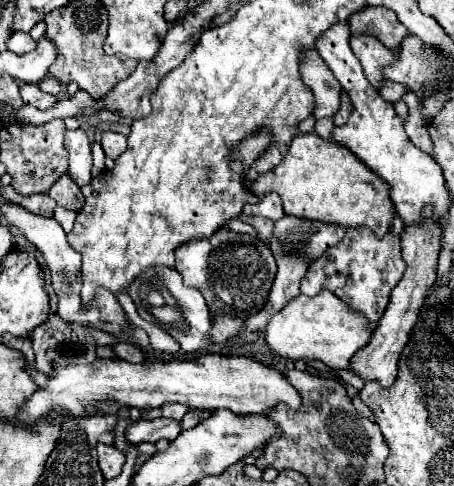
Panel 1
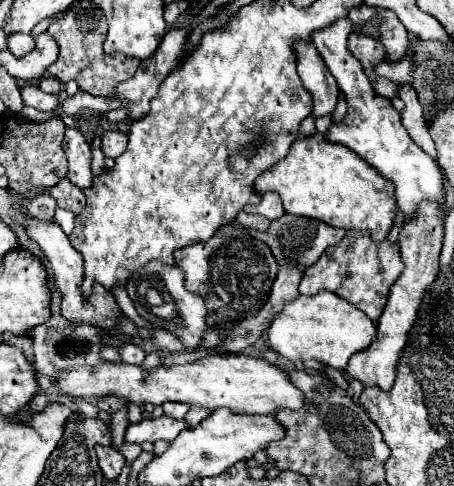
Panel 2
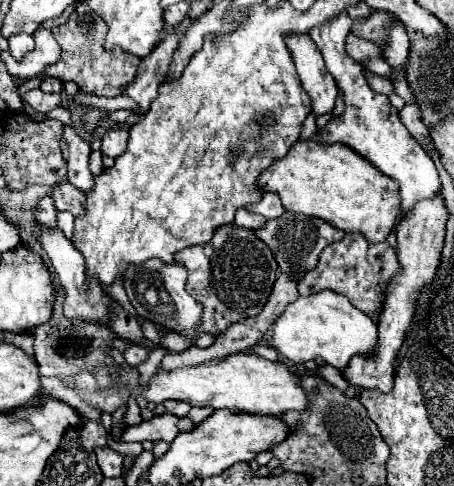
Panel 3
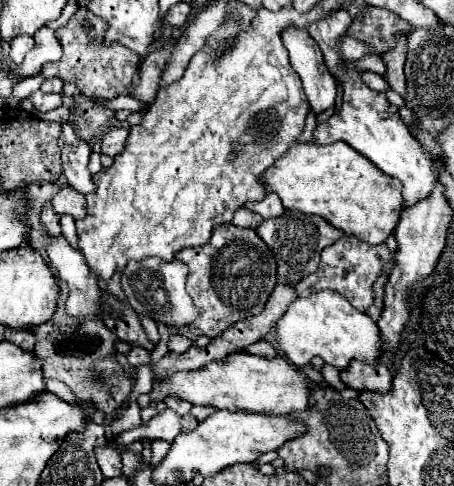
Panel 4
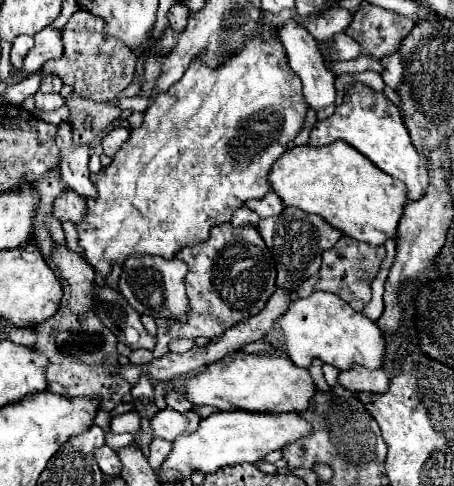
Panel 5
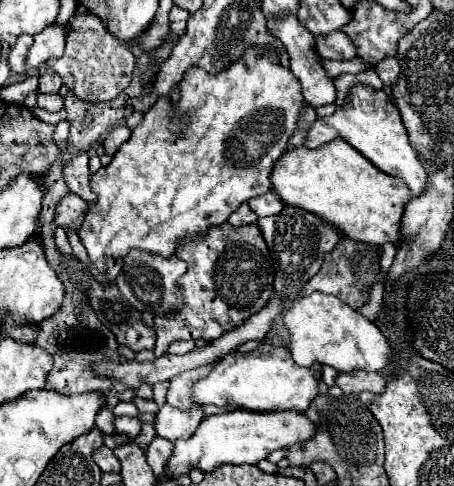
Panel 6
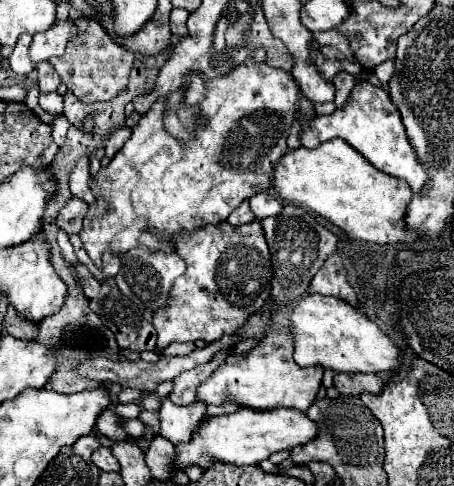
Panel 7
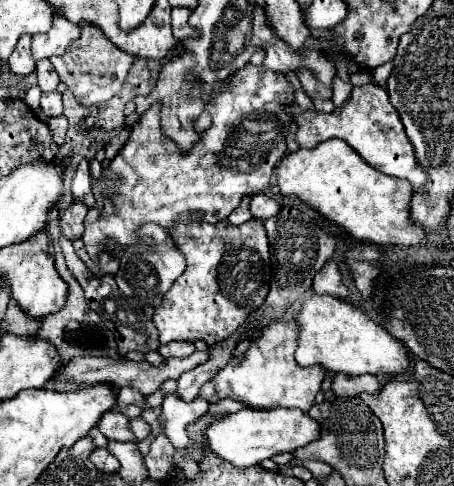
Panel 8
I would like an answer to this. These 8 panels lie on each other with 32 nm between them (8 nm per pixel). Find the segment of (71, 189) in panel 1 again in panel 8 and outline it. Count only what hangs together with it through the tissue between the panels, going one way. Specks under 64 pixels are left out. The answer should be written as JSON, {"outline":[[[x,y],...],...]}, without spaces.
{"outline":[[[76,200],[70,204],[70,208],[60,216],[60,226],[62,226],[64,238],[68,238],[70,242],[76,242],[82,238],[86,212],[88,212],[88,208],[84,204],[78,204]]]}

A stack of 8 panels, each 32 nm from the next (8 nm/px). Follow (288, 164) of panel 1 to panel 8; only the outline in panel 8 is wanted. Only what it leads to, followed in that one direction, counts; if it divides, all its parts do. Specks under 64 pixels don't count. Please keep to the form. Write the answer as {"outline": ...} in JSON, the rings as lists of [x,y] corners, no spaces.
{"outline":[[[326,140],[312,150],[296,150],[286,154],[278,166],[278,188],[286,198],[302,202],[330,222],[346,228],[352,238],[368,240],[378,246],[422,246],[428,244],[426,230],[420,224],[412,224],[410,198],[412,184],[408,180],[384,176],[372,166],[364,164],[360,156],[352,152],[344,140]]]}

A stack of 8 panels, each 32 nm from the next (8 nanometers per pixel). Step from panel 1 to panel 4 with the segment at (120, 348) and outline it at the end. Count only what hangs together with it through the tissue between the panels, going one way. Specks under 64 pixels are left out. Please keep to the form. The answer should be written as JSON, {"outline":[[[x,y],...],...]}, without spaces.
{"outline":[[[132,348],[126,358],[128,358],[130,366],[142,366],[142,364],[150,362],[150,352],[144,348]]]}

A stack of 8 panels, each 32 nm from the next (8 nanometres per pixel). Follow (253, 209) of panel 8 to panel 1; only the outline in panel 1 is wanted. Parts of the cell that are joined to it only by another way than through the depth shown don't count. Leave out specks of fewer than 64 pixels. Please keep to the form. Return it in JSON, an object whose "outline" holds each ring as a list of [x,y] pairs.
{"outline":[[[276,192],[262,196],[262,202],[258,202],[258,204],[244,206],[242,212],[246,216],[264,216],[264,218],[272,218],[272,220],[278,220],[280,216],[284,216],[282,200],[280,200],[280,196]]]}

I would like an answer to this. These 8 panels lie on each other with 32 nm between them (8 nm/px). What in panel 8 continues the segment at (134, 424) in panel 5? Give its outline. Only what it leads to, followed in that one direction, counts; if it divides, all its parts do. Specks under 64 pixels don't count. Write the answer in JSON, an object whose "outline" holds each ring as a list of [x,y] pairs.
{"outline":[[[141,417],[131,420],[130,429],[132,430],[133,434],[136,436],[138,442],[147,438],[151,433],[150,425],[149,425],[149,431],[146,431],[147,424]]]}

